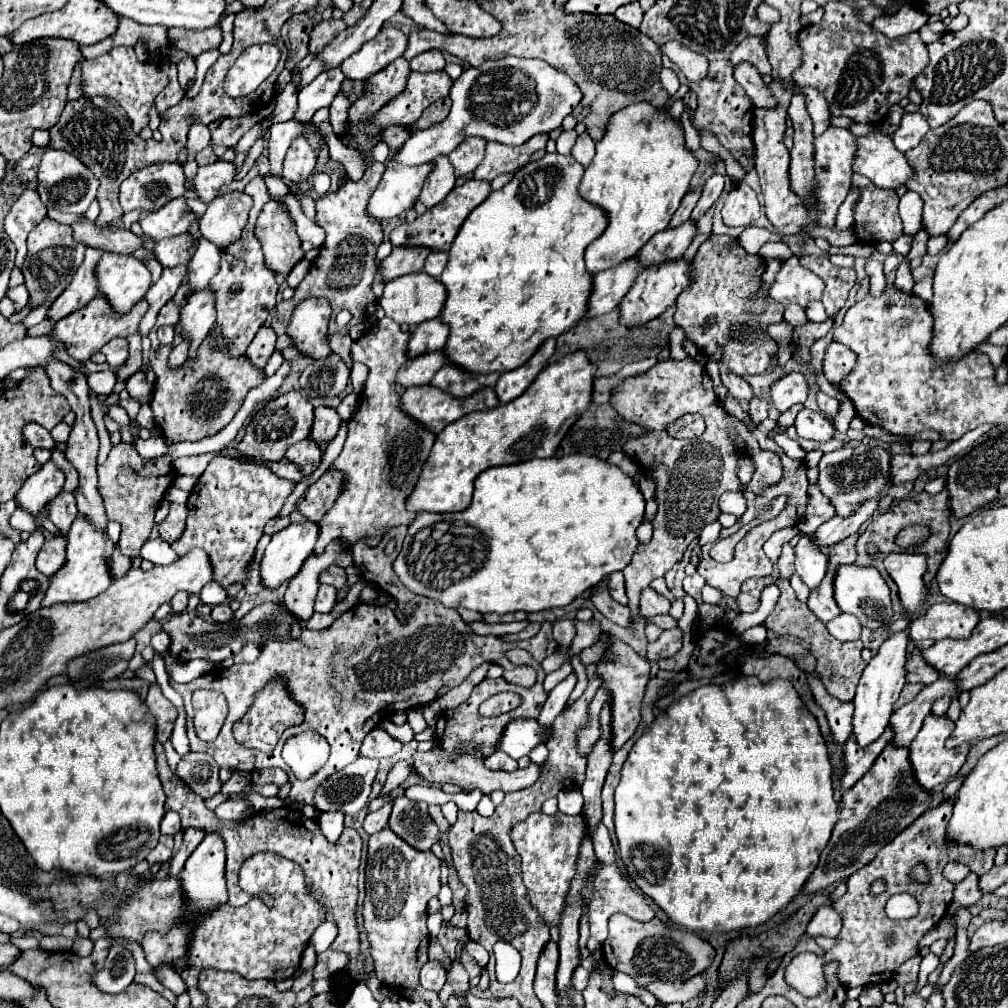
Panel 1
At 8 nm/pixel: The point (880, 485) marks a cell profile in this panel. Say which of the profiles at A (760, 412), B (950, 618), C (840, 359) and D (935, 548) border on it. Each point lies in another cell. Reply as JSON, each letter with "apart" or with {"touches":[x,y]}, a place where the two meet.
{"A":"apart","B":"apart","C":"apart","D":{"touches":[903,498]}}

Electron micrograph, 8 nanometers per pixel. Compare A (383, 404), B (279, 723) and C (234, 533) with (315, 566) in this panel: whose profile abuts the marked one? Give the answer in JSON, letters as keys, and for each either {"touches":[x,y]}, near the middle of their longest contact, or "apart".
{"A":{"touches":[324,551]},"B":"apart","C":"apart"}

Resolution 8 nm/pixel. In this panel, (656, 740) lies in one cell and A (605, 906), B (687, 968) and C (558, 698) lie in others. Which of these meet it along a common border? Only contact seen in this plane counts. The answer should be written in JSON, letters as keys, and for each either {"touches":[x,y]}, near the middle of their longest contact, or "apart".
{"A":{"touches":[636,887]},"B":{"touches":[684,929]},"C":"apart"}

